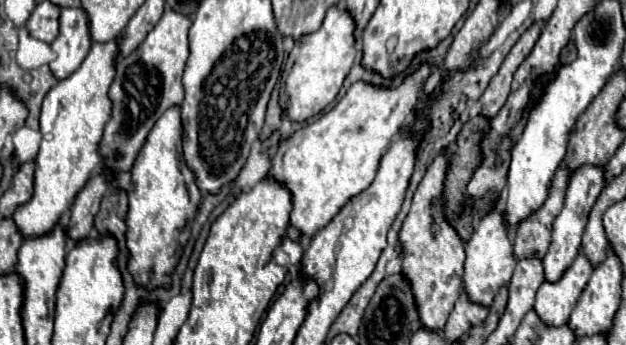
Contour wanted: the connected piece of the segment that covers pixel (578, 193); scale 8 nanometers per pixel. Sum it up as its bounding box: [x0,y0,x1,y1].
[542,165,604,283]

